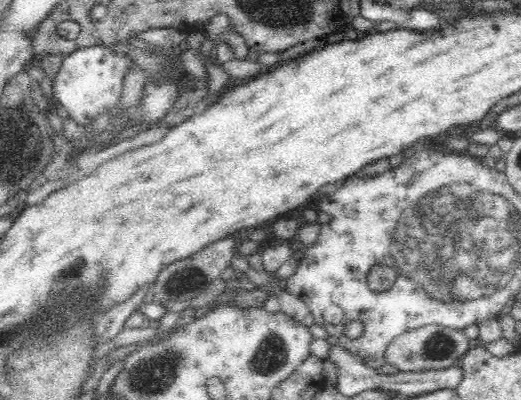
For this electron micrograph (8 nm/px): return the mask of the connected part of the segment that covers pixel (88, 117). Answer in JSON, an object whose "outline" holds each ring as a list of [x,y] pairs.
{"outline":[[[105,44],[79,48],[64,57],[59,72],[51,81],[53,96],[67,110],[69,118],[79,126],[89,128],[100,114],[120,105],[123,81],[130,73],[129,64],[131,59],[127,54],[116,53]]]}

